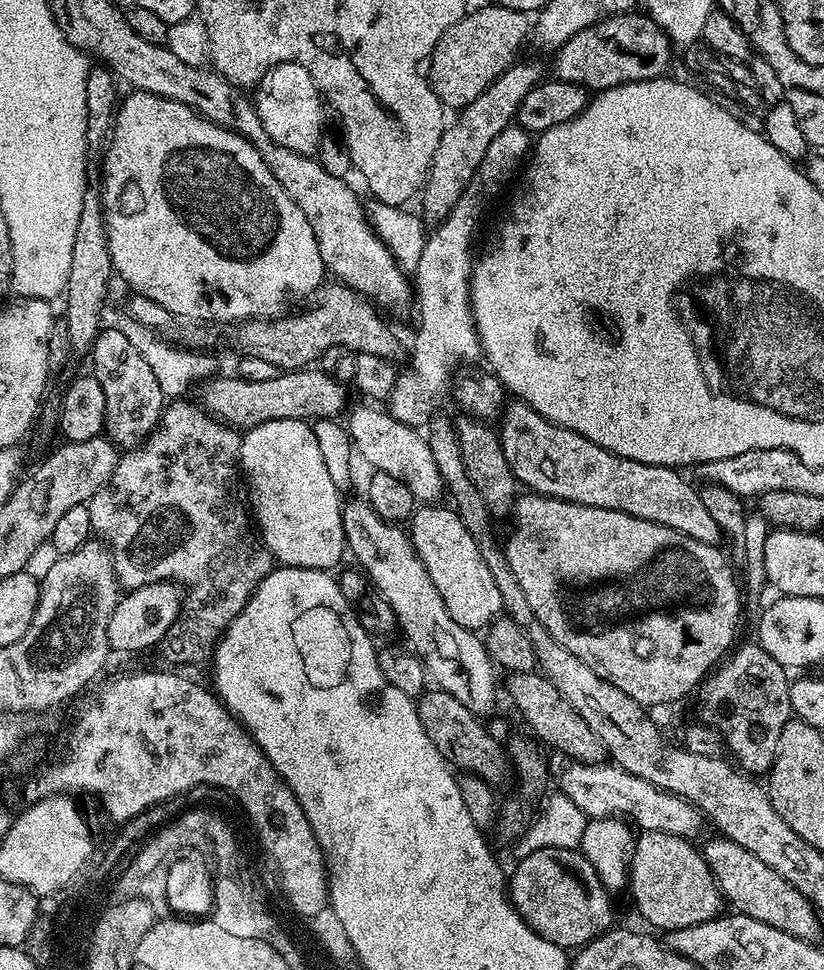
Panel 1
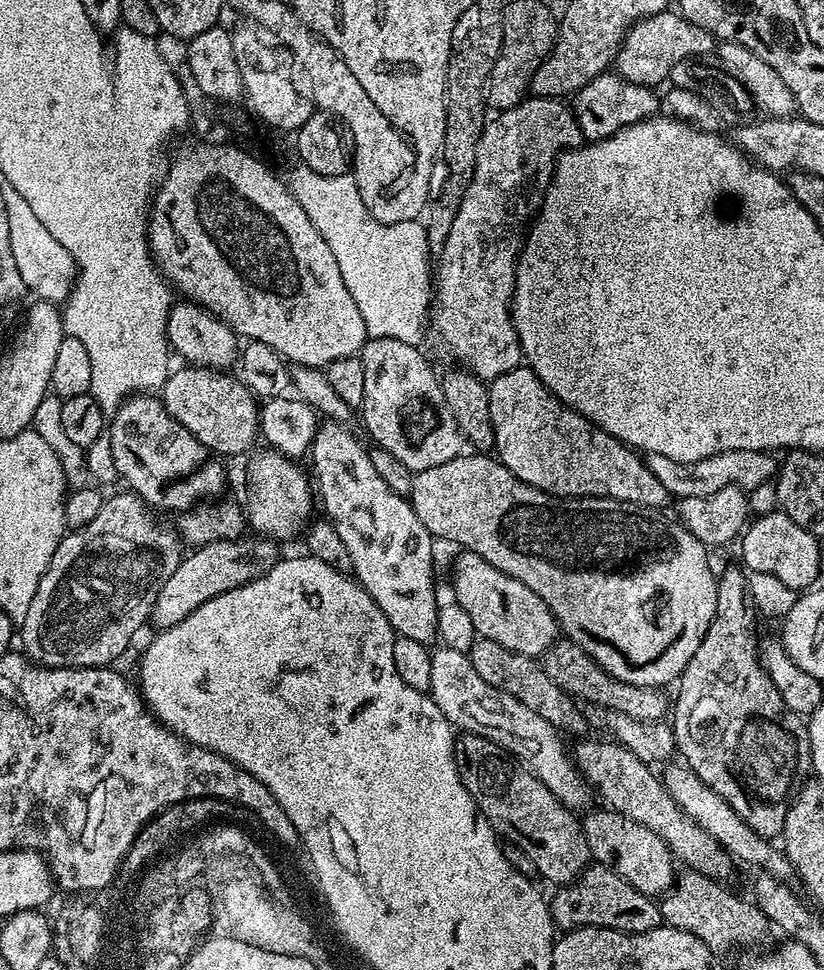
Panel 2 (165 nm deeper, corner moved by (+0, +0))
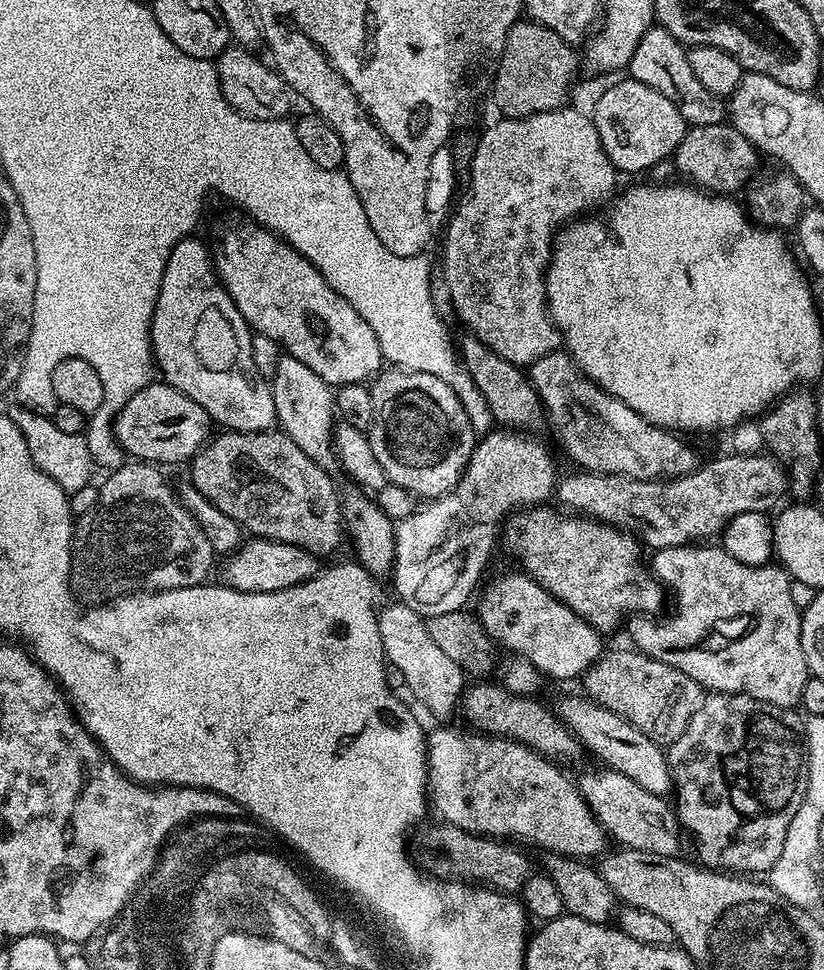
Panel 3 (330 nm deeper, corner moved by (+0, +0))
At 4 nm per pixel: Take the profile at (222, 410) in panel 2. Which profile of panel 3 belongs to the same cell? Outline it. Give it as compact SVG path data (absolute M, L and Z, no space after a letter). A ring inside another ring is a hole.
M153 382L138 390L114 417L114 439L125 453L137 461L157 466L191 461L208 443L211 428L214 428L214 422L198 402L163 382Z

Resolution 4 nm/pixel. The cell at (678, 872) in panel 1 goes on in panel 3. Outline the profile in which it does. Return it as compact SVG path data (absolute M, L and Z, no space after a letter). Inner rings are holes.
M436 728L433 732L429 731L426 736L428 795L431 807L435 811L436 808L440 811L441 821L489 838L529 840L530 843L545 848L545 853L548 854L592 858L588 856L599 857L605 851L604 827L596 821L590 806L586 806L579 787L564 777L564 772L560 769L563 767L557 766L547 756L541 756L539 752L532 751L517 740L468 732L459 732L456 728Z

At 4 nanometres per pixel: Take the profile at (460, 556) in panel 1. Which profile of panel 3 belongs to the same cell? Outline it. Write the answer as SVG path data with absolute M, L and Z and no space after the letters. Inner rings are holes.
M527 574L519 575L504 576L481 594L480 624L499 647L501 644L509 653L529 660L549 681L583 677L602 655L601 633L574 614L570 606L554 598L537 580Z

